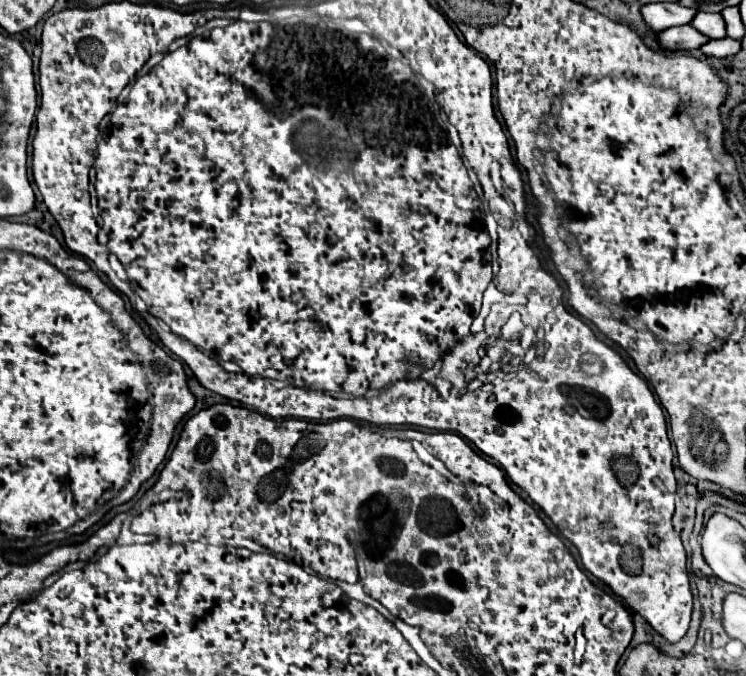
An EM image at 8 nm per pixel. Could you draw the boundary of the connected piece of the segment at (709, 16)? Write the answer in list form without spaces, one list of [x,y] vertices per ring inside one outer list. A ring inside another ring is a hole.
[[[699,11],[699,13],[695,15],[695,19],[691,21],[691,25],[693,25],[697,31],[709,35],[711,39],[723,39],[723,37],[727,37],[725,21],[723,21],[721,13],[703,13],[703,11]]]

